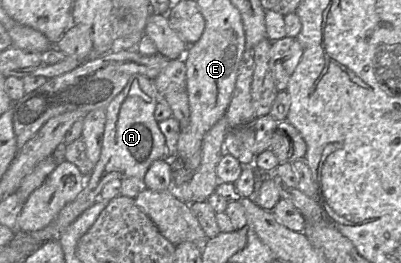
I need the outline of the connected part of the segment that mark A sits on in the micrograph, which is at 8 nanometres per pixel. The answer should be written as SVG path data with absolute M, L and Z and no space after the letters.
M140 74L133 75L123 90L106 107L106 123L102 137L100 158L90 177L86 178L83 190L72 202L64 206L57 217L45 228L26 232L32 242L46 242L58 240L62 233L86 209L98 199L105 184L113 179L136 177L140 180L158 159L167 156L166 139L159 129L158 121L154 117L155 108L160 101L154 80Z

